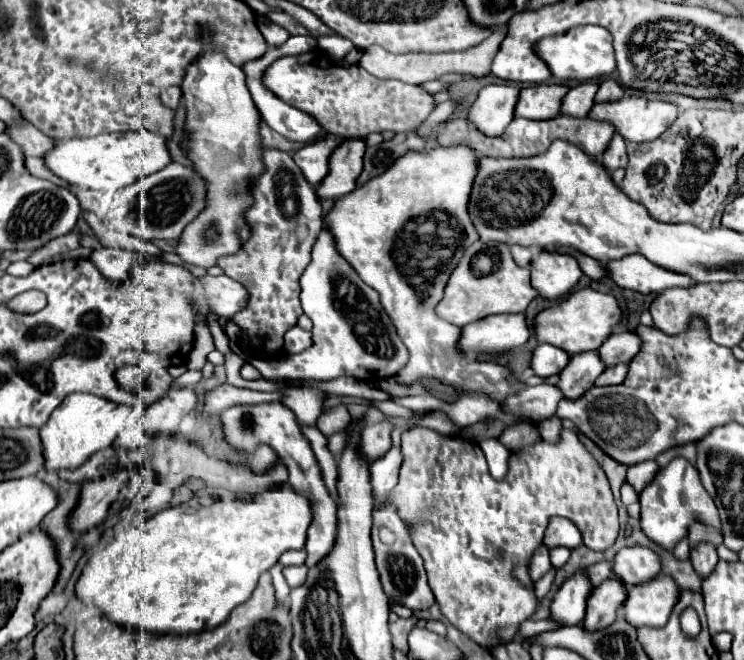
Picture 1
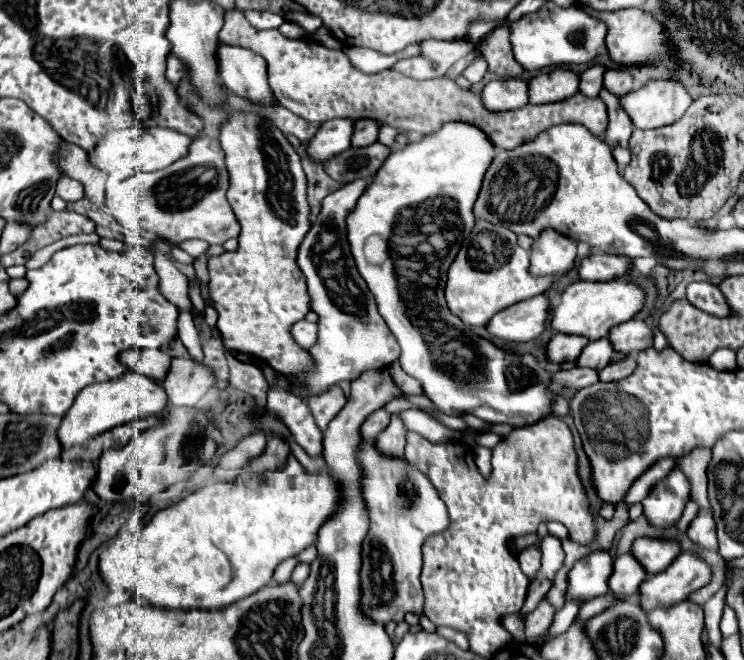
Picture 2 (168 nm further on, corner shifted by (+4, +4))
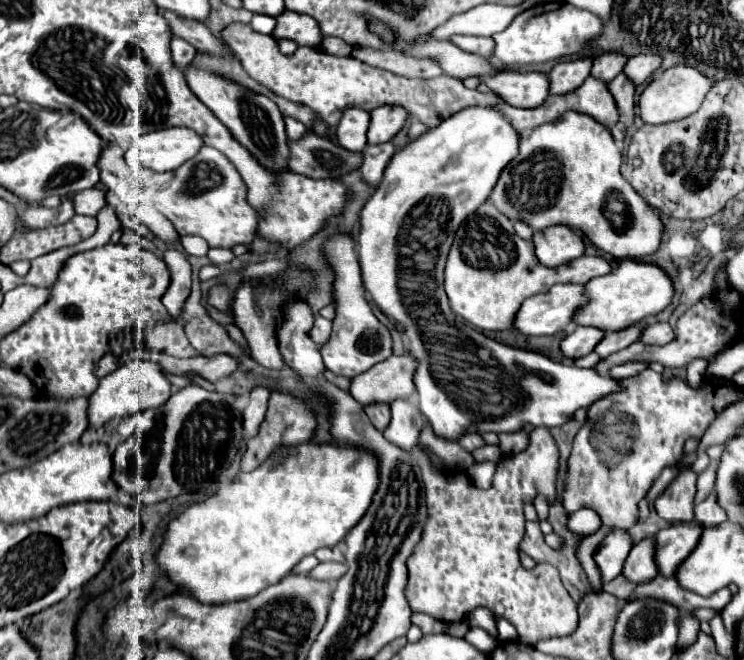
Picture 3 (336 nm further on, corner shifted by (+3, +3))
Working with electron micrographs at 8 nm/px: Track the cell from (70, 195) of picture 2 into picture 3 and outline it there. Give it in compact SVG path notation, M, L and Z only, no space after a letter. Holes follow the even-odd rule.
M97 188L73 192L71 194L71 200L73 200L75 212L77 214L85 214L85 216L97 216L99 210L107 204L105 192L103 190L97 190Z

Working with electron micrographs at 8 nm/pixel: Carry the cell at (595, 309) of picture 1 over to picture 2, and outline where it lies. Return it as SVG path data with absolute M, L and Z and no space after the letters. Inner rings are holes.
M576 281L566 291L560 293L560 301L552 311L550 327L556 333L564 335L582 335L588 341L596 341L608 335L608 331L628 319L632 319L644 303L644 293L634 283L622 281L602 281L602 283L588 283Z

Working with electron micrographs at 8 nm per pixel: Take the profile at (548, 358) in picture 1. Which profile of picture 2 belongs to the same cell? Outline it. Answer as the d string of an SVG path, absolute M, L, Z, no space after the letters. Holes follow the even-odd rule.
M556 333L546 347L546 357L550 363L564 363L564 361L574 363L576 357L580 355L580 351L584 349L584 345L586 345L584 337Z

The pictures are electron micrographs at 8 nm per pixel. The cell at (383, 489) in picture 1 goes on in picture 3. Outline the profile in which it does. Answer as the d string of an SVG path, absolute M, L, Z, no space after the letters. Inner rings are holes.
M399 398L391 402L391 424L383 432L383 436L389 442L405 450L411 450L419 442L421 428L423 428L423 418L415 402L407 398Z

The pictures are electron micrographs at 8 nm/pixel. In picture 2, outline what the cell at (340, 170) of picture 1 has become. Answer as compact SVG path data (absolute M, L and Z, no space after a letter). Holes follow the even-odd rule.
M356 121L354 123L354 133L352 133L352 147L366 147L372 145L378 137L380 125L376 121Z

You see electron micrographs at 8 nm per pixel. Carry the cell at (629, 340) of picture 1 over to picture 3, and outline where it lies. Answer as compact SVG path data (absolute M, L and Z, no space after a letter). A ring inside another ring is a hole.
M653 322L645 328L645 334L643 334L641 342L645 342L645 344L669 344L673 338L675 338L675 332L673 332L671 324Z

